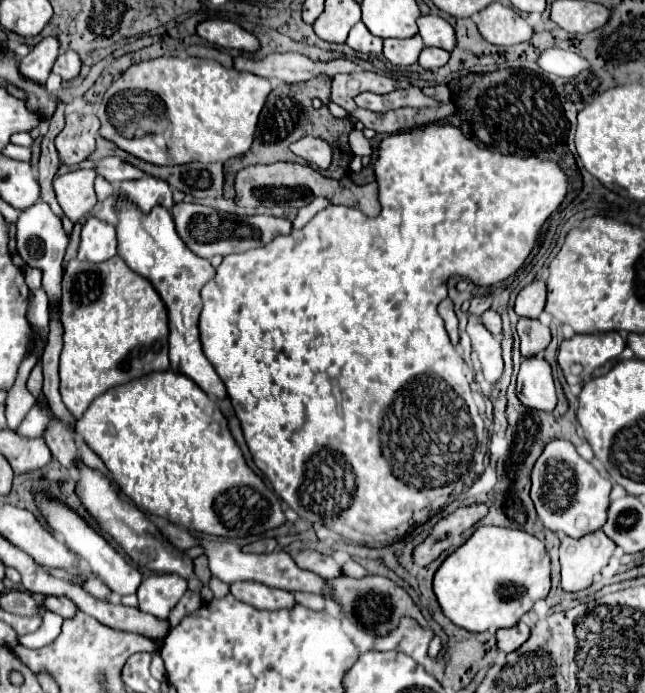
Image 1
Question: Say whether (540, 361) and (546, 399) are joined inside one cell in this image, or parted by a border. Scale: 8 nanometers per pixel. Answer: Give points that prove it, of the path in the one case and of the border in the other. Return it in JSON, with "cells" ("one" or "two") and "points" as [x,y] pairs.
{"cells":"one","points":[[545,380]]}

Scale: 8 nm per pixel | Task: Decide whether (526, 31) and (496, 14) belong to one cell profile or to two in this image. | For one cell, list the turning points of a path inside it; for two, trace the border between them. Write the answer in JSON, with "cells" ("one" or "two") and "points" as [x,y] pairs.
{"cells":"one","points":[[523,31]]}

